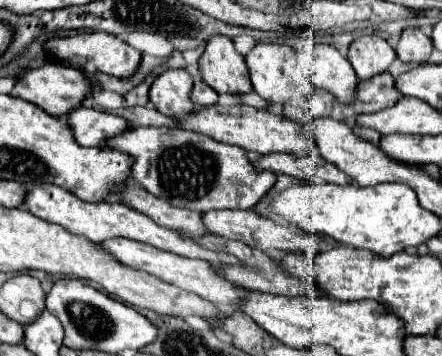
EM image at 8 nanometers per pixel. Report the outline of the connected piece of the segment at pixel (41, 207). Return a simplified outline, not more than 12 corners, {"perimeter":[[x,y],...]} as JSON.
{"perimeter":[[34,185],[36,217],[94,243],[148,243],[214,265],[228,253],[154,223],[124,203],[86,203],[56,185]]}

